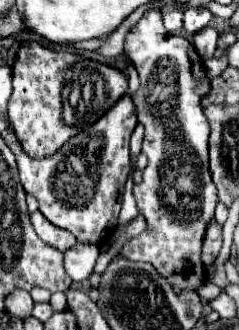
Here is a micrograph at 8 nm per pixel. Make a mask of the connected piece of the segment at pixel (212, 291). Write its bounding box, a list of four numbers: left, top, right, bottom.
[198,279,221,302]

